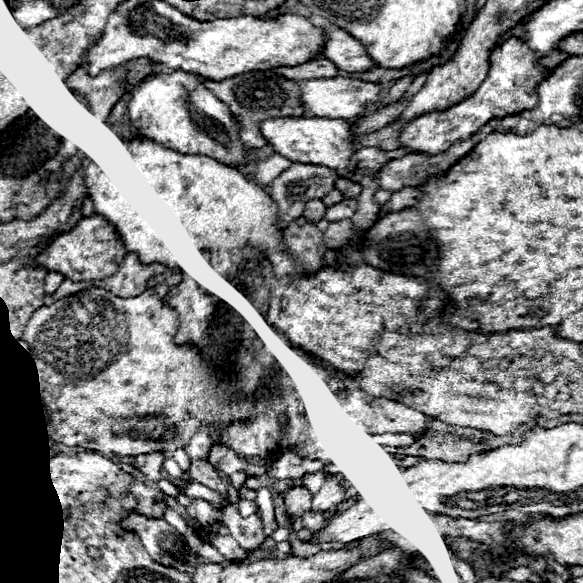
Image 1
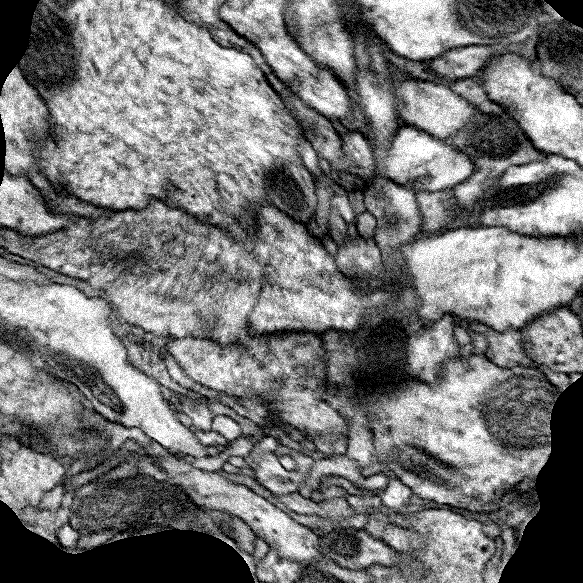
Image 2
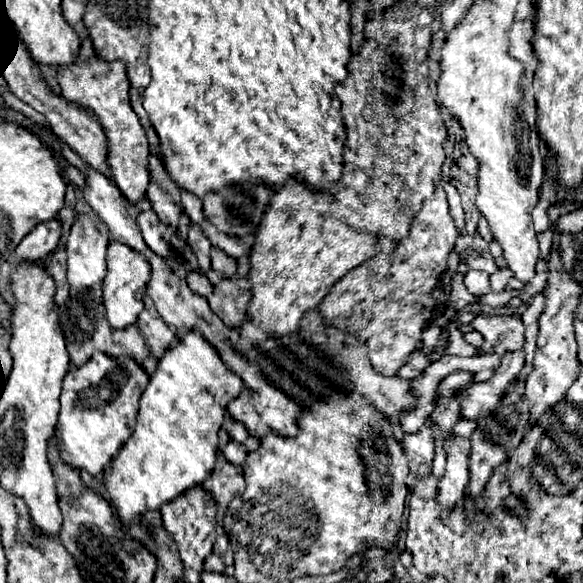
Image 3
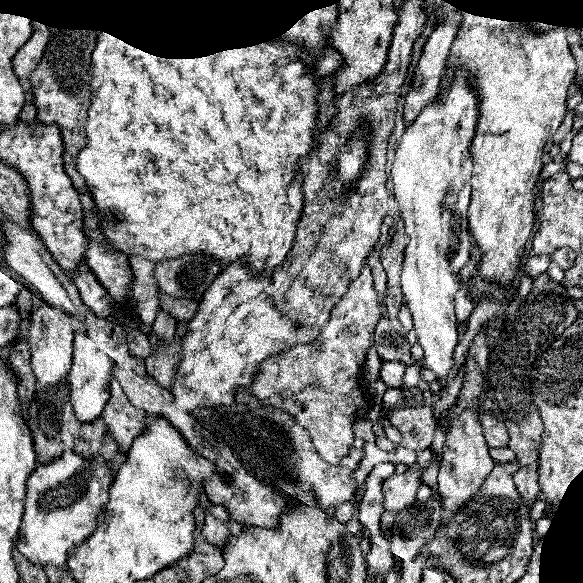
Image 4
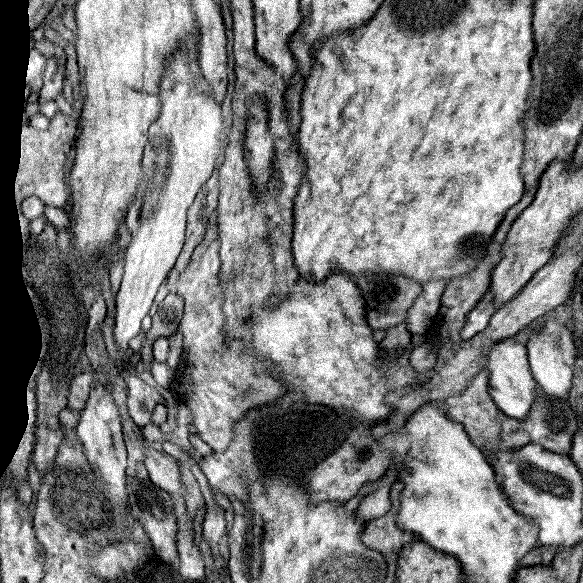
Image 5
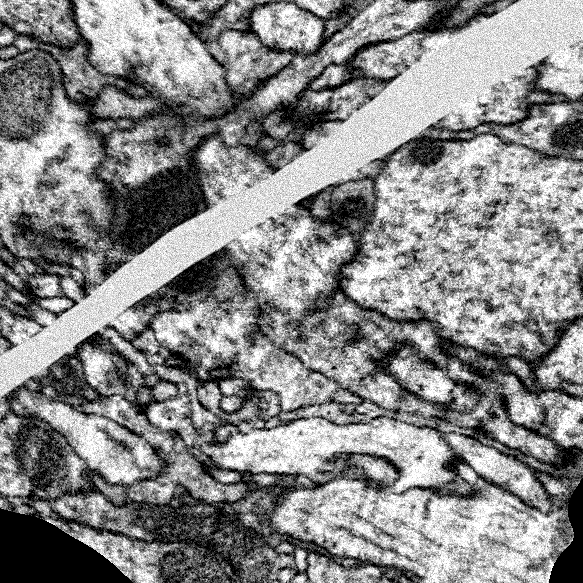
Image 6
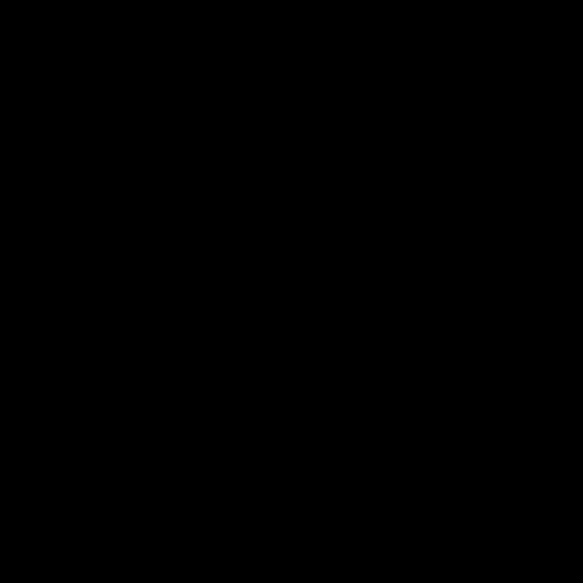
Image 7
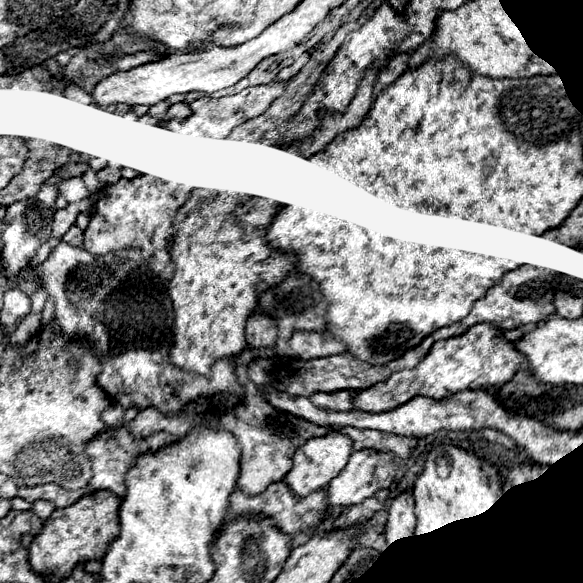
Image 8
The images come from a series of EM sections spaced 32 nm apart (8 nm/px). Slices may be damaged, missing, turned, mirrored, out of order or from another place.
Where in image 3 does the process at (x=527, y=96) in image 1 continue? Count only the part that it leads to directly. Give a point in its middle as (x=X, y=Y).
(x=101, y=85)

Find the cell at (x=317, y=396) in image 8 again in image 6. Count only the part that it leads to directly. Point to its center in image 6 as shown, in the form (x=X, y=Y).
(x=333, y=76)

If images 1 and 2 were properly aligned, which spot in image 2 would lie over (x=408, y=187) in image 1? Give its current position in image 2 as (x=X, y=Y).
(x=308, y=141)

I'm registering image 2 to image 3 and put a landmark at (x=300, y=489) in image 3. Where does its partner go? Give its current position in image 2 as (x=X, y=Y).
(x=481, y=415)

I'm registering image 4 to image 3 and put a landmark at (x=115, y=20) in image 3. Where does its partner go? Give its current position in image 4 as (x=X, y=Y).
(x=59, y=80)

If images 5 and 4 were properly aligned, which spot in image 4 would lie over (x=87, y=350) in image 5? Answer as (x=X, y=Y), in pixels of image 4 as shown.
(x=486, y=393)

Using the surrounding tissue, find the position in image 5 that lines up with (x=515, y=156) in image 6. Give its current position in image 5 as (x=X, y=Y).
(x=508, y=156)

